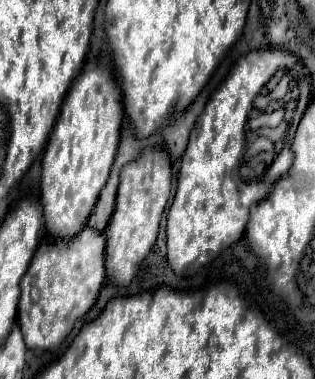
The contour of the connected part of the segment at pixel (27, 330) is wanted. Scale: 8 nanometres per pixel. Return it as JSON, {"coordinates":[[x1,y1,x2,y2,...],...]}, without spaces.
{"coordinates":[[87,223,87,227,71,239,43,239,41,241,25,277,21,279,21,297,19,297,19,309,17,309,17,323,21,327,27,349,59,347,63,339,71,333,75,321,87,315,87,311,93,307,105,281,105,243,107,243,105,235,97,231,97,227,91,223]]}

